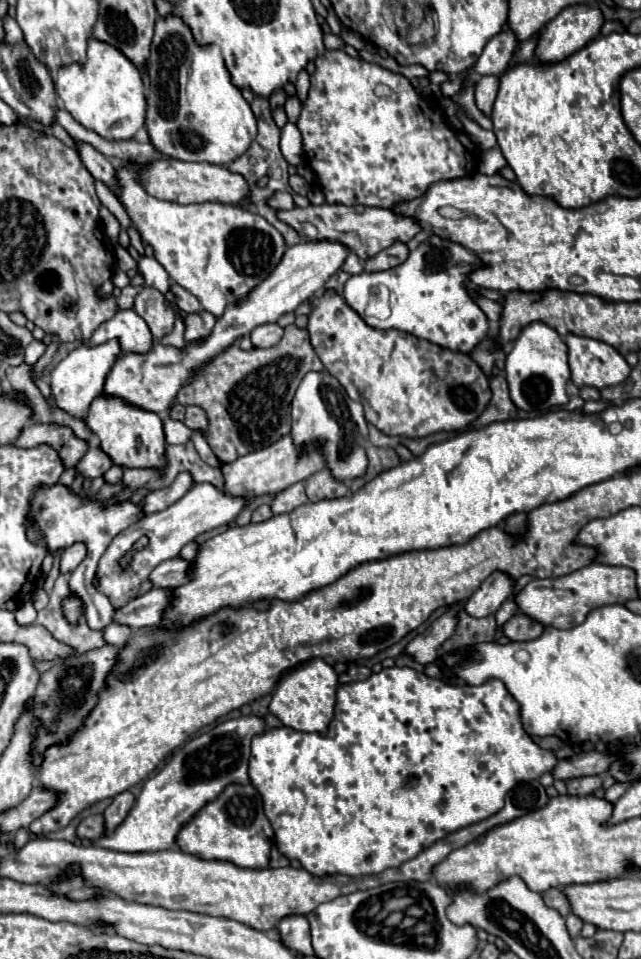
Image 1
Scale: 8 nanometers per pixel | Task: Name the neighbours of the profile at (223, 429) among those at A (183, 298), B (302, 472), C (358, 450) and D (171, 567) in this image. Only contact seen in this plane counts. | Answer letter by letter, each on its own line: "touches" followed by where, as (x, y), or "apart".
A: apart
B: touches (257, 450)
C: touches (296, 391)
D: apart

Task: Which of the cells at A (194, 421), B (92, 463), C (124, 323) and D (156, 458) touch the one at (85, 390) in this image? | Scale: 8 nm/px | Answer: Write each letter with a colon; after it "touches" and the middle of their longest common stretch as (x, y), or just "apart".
A: apart
B: apart
C: touches (106, 342)
D: touches (90, 404)

